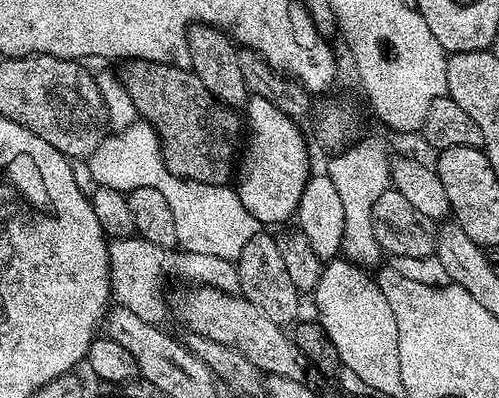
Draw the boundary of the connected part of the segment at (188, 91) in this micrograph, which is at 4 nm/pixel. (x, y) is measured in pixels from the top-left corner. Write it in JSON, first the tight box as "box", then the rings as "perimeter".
{"box":[118,58,242,186],"perimeter":[[[134,58],[123,63],[124,66],[118,70],[118,77],[127,93],[130,94],[130,99],[133,101],[131,109],[140,114],[139,117],[143,121],[148,122],[156,130],[156,134],[160,137],[160,150],[164,153],[164,162],[168,165],[168,170],[172,174],[177,174],[180,178],[189,178],[195,182],[201,182],[207,186],[222,186],[229,181],[228,177],[233,177],[234,162],[232,166],[232,157],[236,154],[236,145],[241,145],[242,142],[242,118],[240,118],[235,109],[231,106],[225,106],[224,103],[219,102],[216,97],[206,88],[206,84],[202,84],[202,80],[198,80],[198,76],[192,73],[191,69],[185,68],[180,64],[173,64],[171,62],[151,62],[150,60],[142,60],[141,58]]]}

